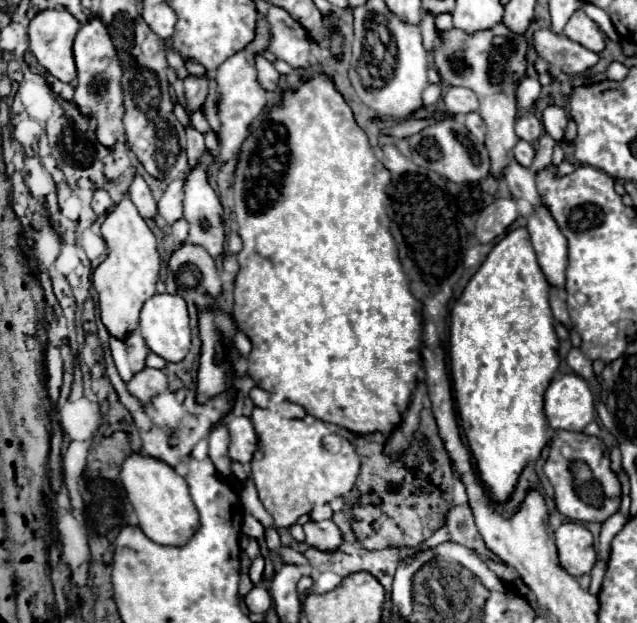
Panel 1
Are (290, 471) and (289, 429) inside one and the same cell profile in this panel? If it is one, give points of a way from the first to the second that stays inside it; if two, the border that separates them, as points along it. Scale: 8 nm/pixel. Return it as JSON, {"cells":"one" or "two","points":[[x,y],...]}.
{"cells":"one","points":[[286,450]]}

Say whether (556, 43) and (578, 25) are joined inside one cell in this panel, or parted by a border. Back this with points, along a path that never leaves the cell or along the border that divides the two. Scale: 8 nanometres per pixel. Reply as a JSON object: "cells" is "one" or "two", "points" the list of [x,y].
{"cells":"two","points":[[563,33],[569,40],[573,40],[573,42],[581,44],[587,50],[596,52],[599,55]]}

